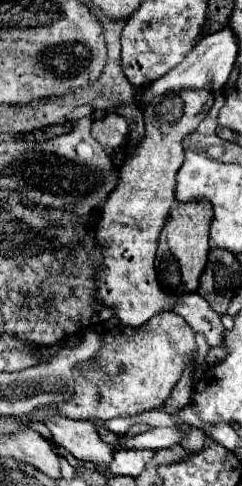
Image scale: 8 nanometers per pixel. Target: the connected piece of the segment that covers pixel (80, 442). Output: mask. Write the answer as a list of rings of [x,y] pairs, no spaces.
[[[54,415],[52,421],[46,421],[46,427],[52,433],[52,439],[70,451],[78,461],[94,463],[94,465],[110,465],[112,447],[106,445],[92,421],[76,421]]]

